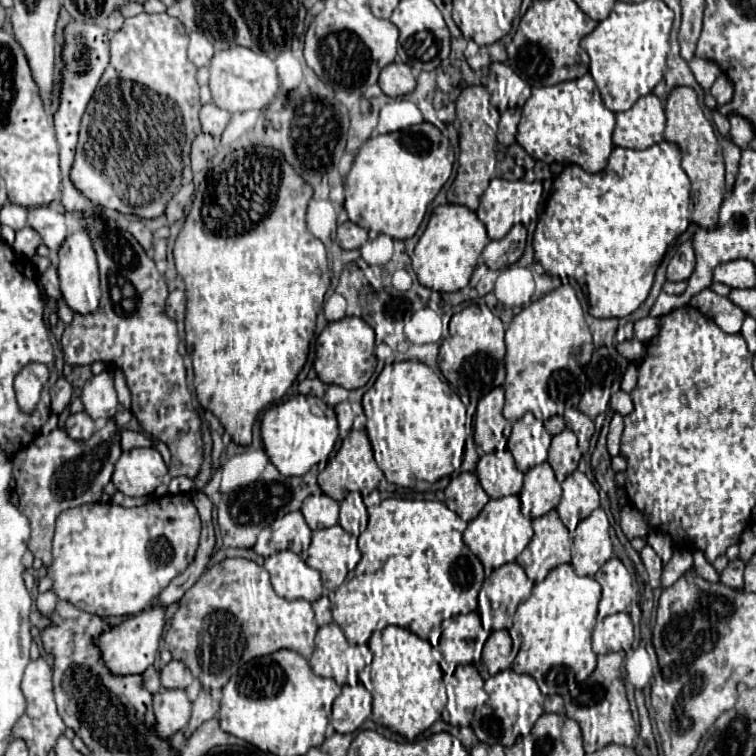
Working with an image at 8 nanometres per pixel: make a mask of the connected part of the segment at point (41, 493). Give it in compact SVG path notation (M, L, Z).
M111 421L111 427L97 431L87 441L73 441L63 429L55 429L47 437L37 437L13 457L15 493L19 497L17 507L31 523L29 551L47 567L51 565L51 541L57 515L69 507L97 503L103 487L111 481L113 465L119 455L119 427Z

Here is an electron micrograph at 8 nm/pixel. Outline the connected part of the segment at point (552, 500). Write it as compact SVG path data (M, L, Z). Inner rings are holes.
M549 463L531 467L525 473L525 483L519 493L521 513L529 519L541 517L555 509L561 501L561 485Z

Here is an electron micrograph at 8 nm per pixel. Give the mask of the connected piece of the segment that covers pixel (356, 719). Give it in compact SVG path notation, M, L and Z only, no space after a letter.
M345 685L333 701L331 725L337 733L353 733L372 713L372 695L363 685Z

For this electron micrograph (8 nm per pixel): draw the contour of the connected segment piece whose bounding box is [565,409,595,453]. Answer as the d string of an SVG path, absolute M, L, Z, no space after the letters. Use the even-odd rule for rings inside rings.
M567 409L567 411L565 411L565 425L567 425L567 429L571 429L571 431L577 435L577 439L579 439L579 449L581 449L583 453L587 453L587 451L589 451L589 439L591 439L593 433L595 433L593 421L591 421L587 415L579 413L577 409Z

